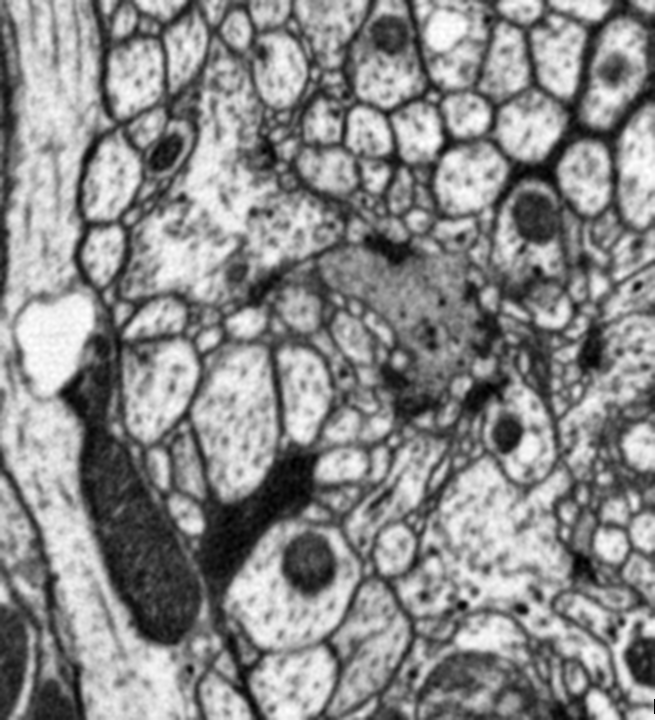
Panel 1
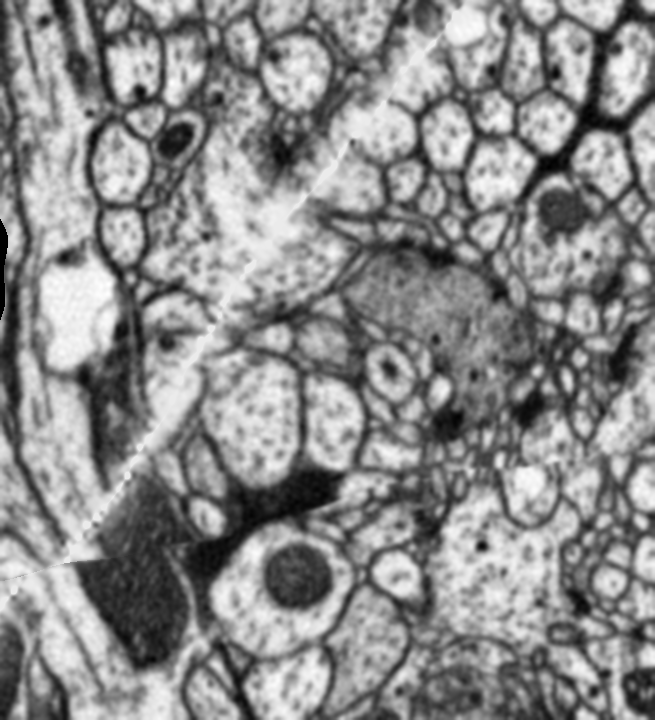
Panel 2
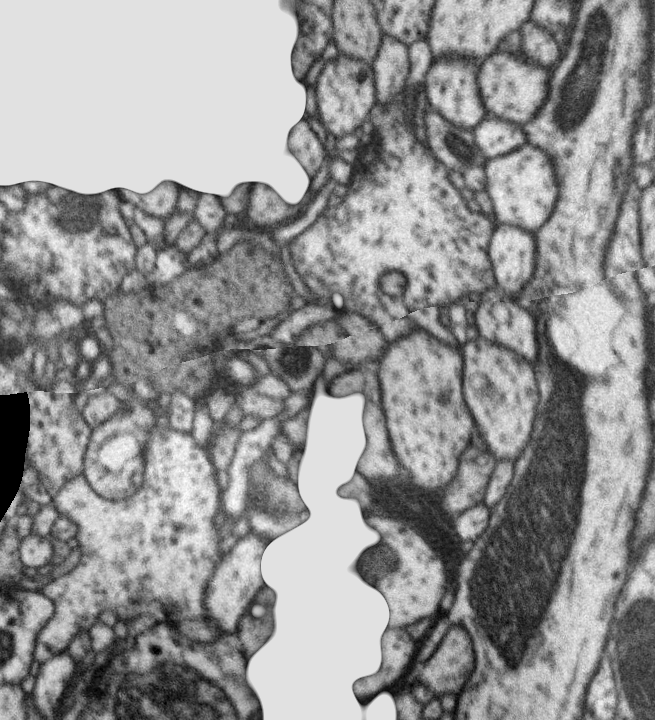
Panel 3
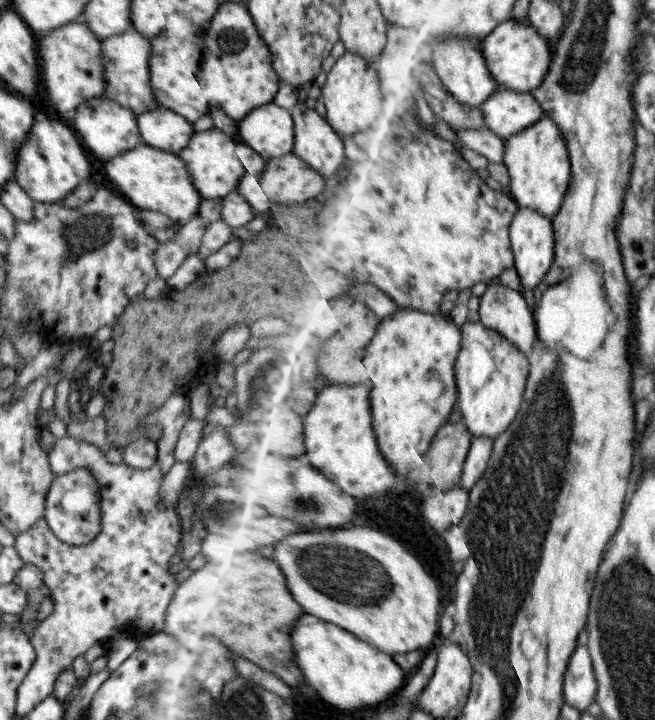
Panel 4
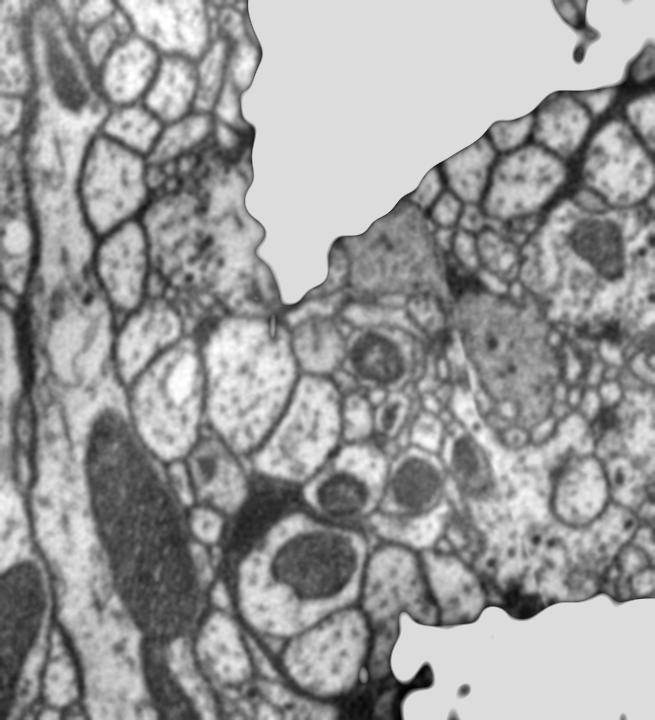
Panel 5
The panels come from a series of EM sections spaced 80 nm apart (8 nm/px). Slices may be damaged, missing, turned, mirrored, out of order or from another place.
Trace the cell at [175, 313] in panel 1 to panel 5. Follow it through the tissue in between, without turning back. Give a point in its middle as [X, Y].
[155, 326]

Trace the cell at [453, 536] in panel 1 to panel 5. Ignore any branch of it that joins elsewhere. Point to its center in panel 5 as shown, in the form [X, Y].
[544, 572]

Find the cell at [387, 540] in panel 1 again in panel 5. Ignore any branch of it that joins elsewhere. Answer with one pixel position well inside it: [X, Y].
[460, 595]

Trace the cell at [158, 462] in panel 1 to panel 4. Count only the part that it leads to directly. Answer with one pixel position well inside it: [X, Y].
[477, 463]

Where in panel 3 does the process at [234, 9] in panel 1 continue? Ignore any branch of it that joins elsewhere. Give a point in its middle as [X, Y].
[391, 67]

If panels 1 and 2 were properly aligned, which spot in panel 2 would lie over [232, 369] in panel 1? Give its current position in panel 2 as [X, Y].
[241, 377]

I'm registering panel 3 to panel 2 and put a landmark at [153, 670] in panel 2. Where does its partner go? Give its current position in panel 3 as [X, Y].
[502, 650]

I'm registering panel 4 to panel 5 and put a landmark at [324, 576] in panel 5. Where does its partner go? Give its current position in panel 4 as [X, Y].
[336, 586]

